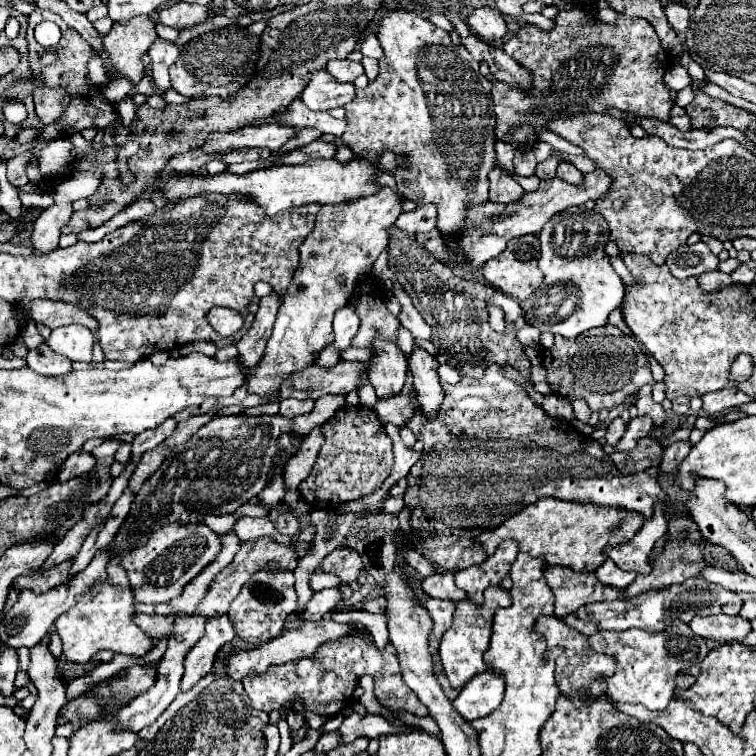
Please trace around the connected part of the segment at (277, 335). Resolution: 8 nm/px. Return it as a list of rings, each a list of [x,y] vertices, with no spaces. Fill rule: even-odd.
[[[380,187],[376,195],[352,199],[352,203],[322,205],[314,231],[300,245],[300,267],[292,279],[292,287],[284,295],[266,353],[248,379],[248,393],[276,399],[284,381],[290,381],[294,371],[310,367],[314,355],[334,341],[334,313],[348,303],[358,279],[372,271],[372,263],[388,245],[388,229],[400,213],[402,201],[390,187]],[[338,275],[346,277],[346,285],[338,283]]]

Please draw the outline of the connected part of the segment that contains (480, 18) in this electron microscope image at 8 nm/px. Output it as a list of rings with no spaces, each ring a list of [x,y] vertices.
[[[480,7],[468,15],[468,25],[482,41],[498,41],[508,33],[508,25],[498,9]]]

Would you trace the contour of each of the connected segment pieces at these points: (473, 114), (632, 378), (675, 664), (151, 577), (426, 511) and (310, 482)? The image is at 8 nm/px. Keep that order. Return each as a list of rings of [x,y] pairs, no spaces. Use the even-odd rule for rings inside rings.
[[[414,11],[388,13],[380,23],[378,41],[384,49],[380,73],[366,89],[356,89],[356,99],[344,107],[348,127],[342,141],[354,151],[354,155],[364,155],[364,159],[380,159],[384,151],[404,155],[408,167],[396,167],[396,171],[390,171],[396,179],[398,191],[418,205],[436,205],[440,235],[456,257],[464,257],[464,251],[460,251],[460,235],[468,229],[466,211],[472,205],[488,201],[488,173],[496,161],[492,81],[480,75],[478,61],[466,47],[456,47],[444,29],[424,21]]]
[[[610,323],[586,331],[574,341],[566,341],[564,337],[556,335],[556,357],[544,357],[542,365],[548,369],[546,379],[554,393],[570,401],[584,399],[596,413],[602,409],[614,409],[626,401],[636,405],[638,389],[642,385],[656,383],[650,373],[644,345],[634,335],[626,335]]]
[[[672,621],[664,631],[598,631],[588,637],[588,643],[592,651],[610,655],[616,661],[616,673],[606,683],[606,697],[614,703],[642,703],[650,711],[662,711],[668,707],[674,697],[676,677],[684,669],[700,663],[708,653],[706,641],[680,621]]]
[[[178,523],[166,525],[160,531],[152,533],[148,545],[138,547],[136,551],[130,551],[124,559],[122,565],[128,571],[130,587],[134,593],[136,603],[168,603],[180,591],[184,585],[194,579],[220,551],[220,535],[210,531],[206,525],[184,525],[180,527]]]
[[[488,367],[480,381],[462,377],[458,385],[442,383],[442,387],[446,399],[440,415],[426,421],[420,411],[416,411],[416,415],[408,421],[414,435],[424,441],[424,451],[422,459],[408,473],[408,489],[404,495],[406,505],[412,509],[410,525],[420,531],[420,537],[424,537],[416,551],[436,567],[458,571],[482,563],[482,555],[478,557],[478,535],[498,527],[504,519],[516,515],[526,505],[536,503],[542,497],[552,495],[562,501],[592,501],[596,505],[622,507],[644,515],[644,519],[652,517],[654,501],[668,505],[670,497],[656,481],[656,467],[638,473],[638,477],[622,477],[596,439],[586,439],[566,421],[546,415],[542,407],[530,401],[520,383],[504,377],[500,367]]]
[[[344,405],[322,425],[324,445],[310,471],[310,477],[298,485],[302,499],[312,509],[334,509],[342,503],[364,499],[382,487],[394,465],[392,439],[386,435],[374,409],[364,405]]]

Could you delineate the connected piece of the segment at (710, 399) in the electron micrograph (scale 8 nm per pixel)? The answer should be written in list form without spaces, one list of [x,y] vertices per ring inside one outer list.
[[[734,385],[722,389],[722,391],[716,391],[716,393],[710,393],[710,395],[704,395],[702,397],[704,401],[704,413],[708,415],[722,415],[738,405],[750,403],[754,401],[754,397],[744,395],[742,391],[738,391]]]

